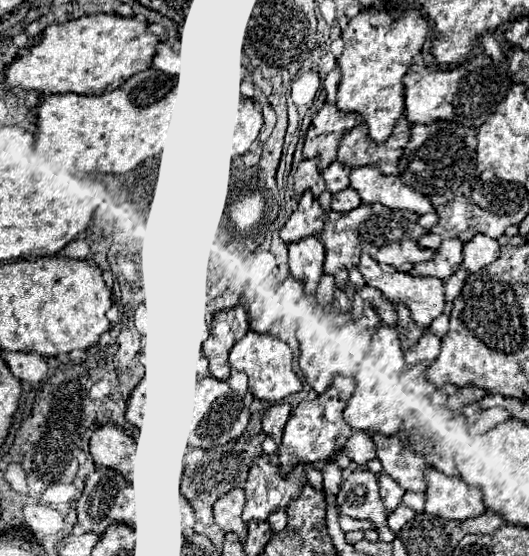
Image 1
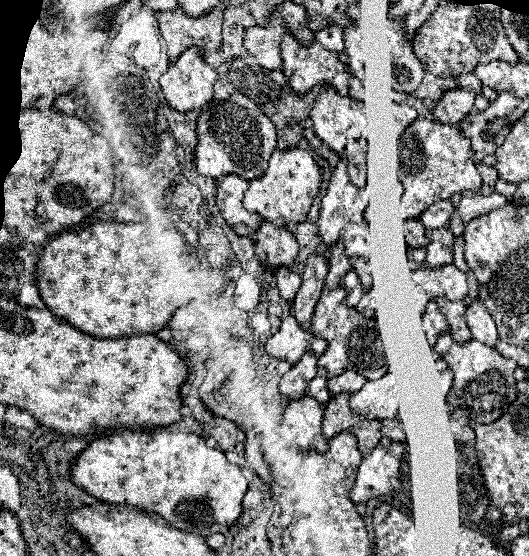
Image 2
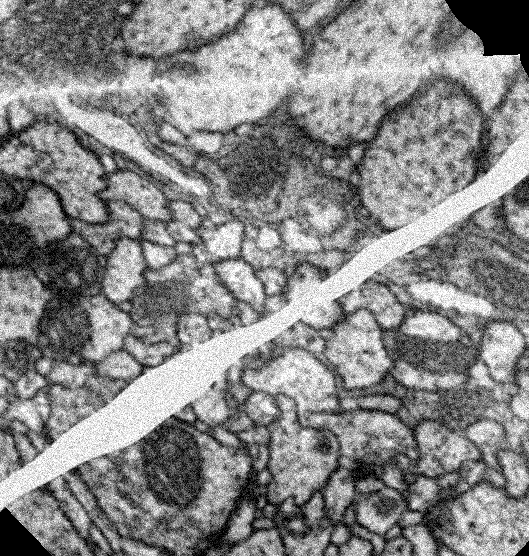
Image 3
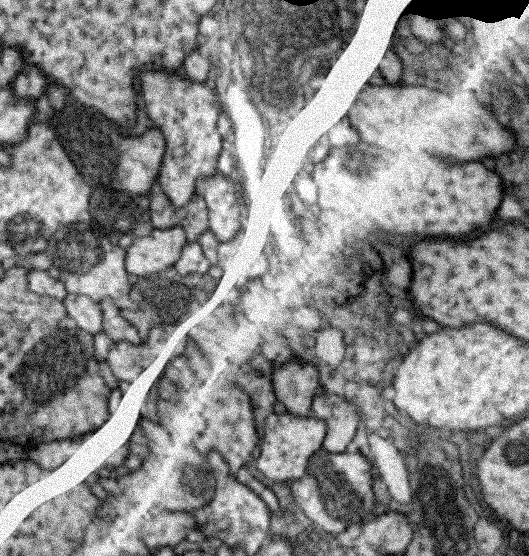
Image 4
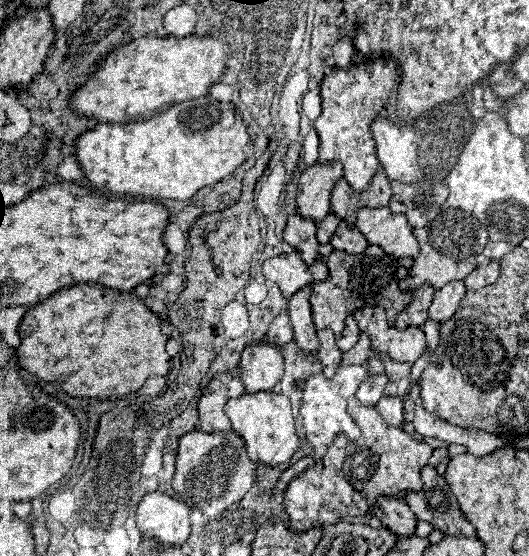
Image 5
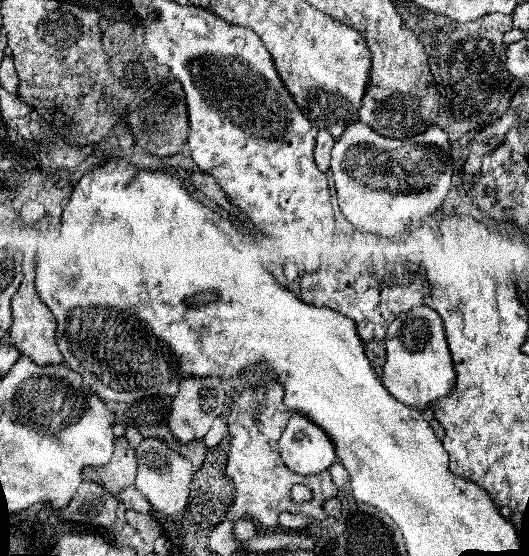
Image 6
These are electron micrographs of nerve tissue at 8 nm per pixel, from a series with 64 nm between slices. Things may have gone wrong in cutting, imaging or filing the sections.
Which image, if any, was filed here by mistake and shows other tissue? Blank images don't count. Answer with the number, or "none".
6

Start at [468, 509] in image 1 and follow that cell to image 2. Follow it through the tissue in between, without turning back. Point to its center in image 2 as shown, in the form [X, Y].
[523, 79]

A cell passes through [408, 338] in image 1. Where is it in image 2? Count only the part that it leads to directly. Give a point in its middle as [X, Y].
[439, 248]

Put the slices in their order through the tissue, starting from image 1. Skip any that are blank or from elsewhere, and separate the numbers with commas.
1, 3, 4, 5, 2

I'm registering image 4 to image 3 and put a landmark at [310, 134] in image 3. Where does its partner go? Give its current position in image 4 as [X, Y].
[420, 282]

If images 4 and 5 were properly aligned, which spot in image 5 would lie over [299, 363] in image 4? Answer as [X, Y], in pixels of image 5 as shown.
[260, 337]

